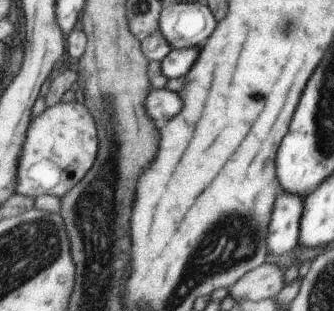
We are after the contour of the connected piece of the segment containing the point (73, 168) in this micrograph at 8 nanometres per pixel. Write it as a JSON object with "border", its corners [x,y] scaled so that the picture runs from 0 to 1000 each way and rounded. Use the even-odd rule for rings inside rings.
{"border":[[[228,322],[141,344],[123,376],[102,376],[81,460],[57,518],[51,624],[105,633],[129,627],[195,633],[266,563],[302,495],[299,408],[257,331]]]}

